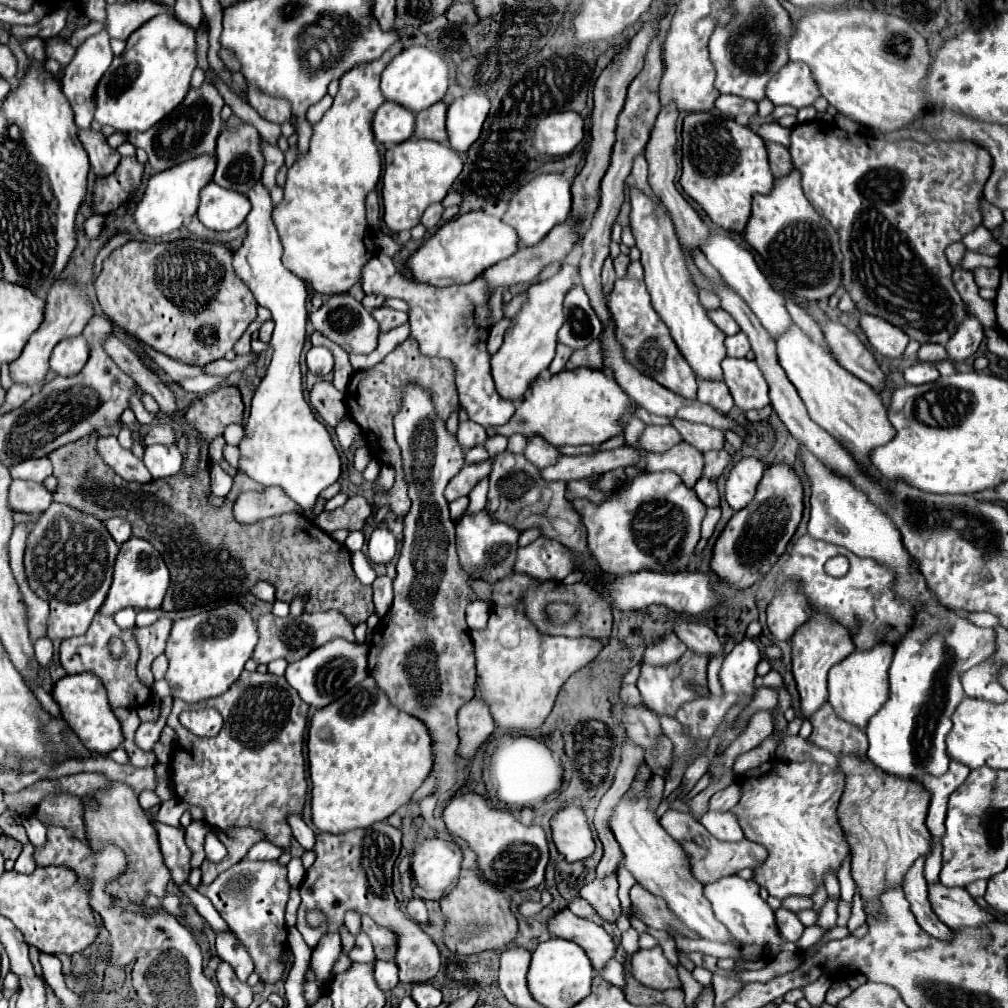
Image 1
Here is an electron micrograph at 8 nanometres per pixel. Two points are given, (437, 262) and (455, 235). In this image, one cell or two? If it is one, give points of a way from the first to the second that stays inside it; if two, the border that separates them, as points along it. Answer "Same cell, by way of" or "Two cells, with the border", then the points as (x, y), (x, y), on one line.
Same cell, by way of (448, 267)

